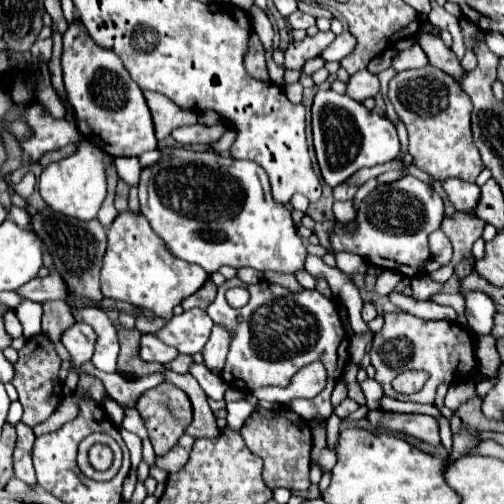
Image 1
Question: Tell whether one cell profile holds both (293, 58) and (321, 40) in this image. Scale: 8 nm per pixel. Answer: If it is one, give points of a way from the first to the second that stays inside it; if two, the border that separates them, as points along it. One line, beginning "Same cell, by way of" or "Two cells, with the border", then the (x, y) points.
Same cell, by way of (302, 48)

